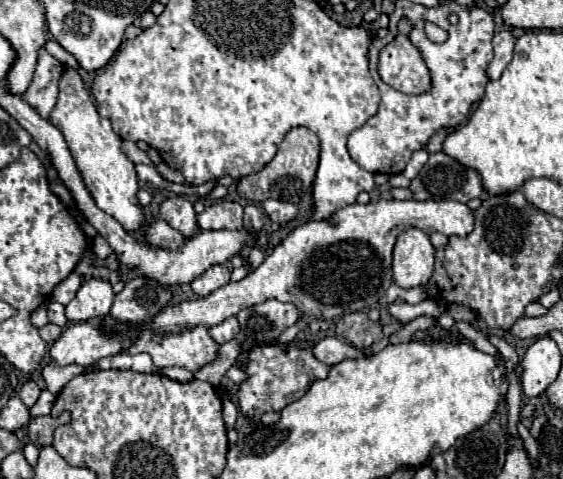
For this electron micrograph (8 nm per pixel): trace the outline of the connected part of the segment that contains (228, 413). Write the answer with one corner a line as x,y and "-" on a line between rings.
217,387
217,393
221,395
221,401
223,401
223,421
225,421
225,427
233,429
235,419
237,419
237,407
225,397
225,393
223,393
221,387

